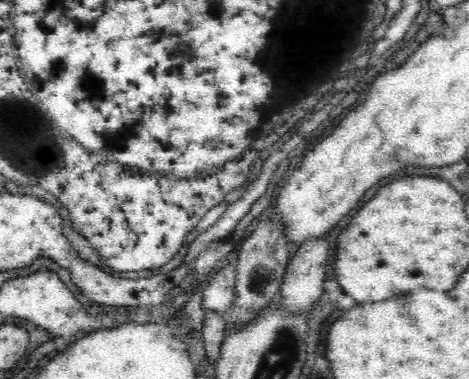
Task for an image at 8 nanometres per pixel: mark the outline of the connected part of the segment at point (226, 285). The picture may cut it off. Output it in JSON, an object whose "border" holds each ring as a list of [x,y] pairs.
{"border":[[[235,258],[218,272],[214,272],[212,279],[204,289],[201,306],[204,313],[217,313],[226,316],[235,298],[235,283],[237,267]]]}

